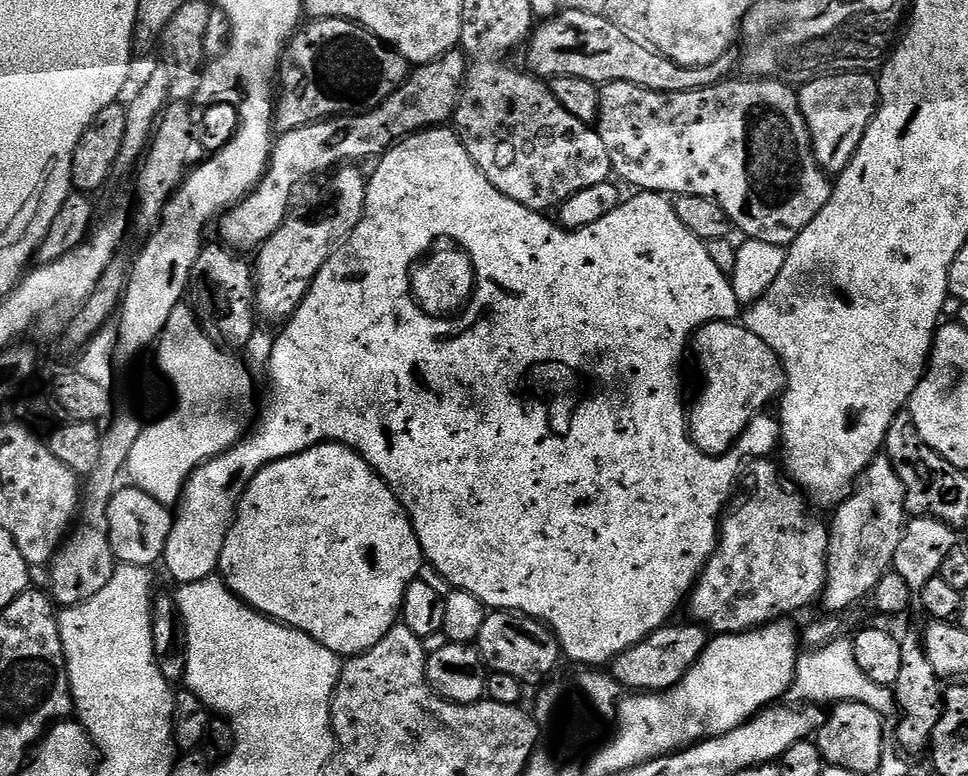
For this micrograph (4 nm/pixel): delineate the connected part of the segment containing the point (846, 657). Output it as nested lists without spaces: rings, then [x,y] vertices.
[[[837,638],[831,640],[825,648],[818,648],[807,653],[809,656],[797,659],[796,676],[788,687],[786,696],[796,706],[835,706],[846,700],[870,706],[876,712],[887,714],[897,711],[892,688],[884,688],[881,684],[870,682],[860,674],[860,667],[854,658],[854,646],[851,639]]]

